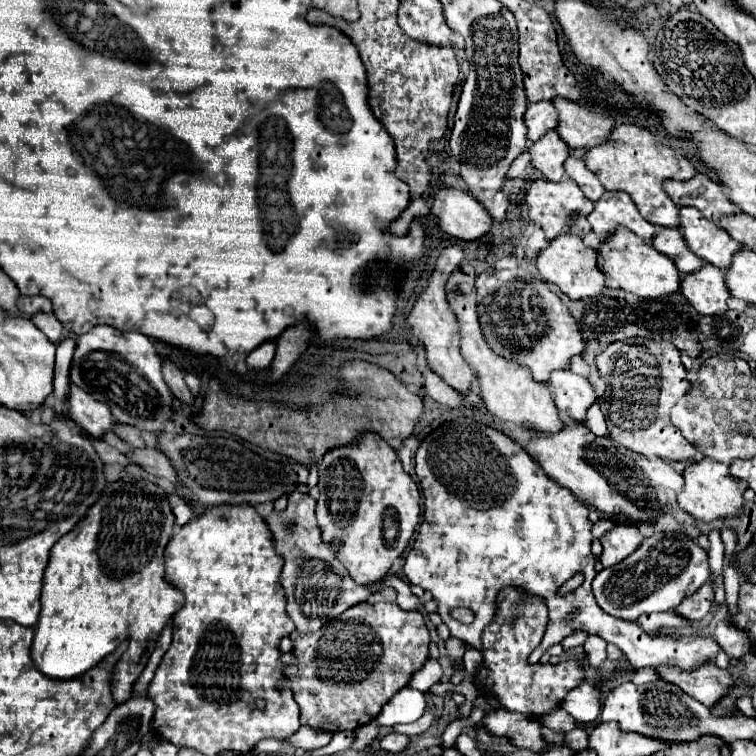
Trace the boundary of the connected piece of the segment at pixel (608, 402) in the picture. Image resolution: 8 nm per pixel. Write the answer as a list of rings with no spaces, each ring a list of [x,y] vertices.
[[[651,339],[649,345],[613,343],[595,357],[595,365],[607,383],[599,405],[615,443],[629,447],[639,455],[659,457],[665,461],[685,461],[695,457],[695,447],[685,441],[685,437],[669,421],[669,409],[691,387],[687,371],[679,359],[679,349],[673,343]]]

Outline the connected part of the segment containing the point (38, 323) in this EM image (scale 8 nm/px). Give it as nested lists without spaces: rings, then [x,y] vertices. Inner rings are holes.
[[[35,313],[31,317],[31,323],[35,327],[39,327],[47,335],[47,339],[51,343],[59,343],[59,339],[61,339],[61,335],[65,331],[65,325],[53,313]]]

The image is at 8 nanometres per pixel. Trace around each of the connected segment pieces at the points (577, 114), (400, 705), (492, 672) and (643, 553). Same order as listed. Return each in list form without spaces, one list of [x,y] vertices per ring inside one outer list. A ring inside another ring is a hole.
[[[563,97],[553,99],[553,107],[559,113],[557,133],[559,137],[573,149],[595,147],[607,141],[609,131],[613,129],[615,121],[607,117],[599,117],[575,101],[567,101]]]
[[[403,687],[383,705],[381,715],[377,717],[379,725],[393,727],[397,723],[415,723],[425,713],[425,697],[413,687]]]
[[[507,587],[507,589],[501,589],[497,603],[499,603],[497,617],[483,631],[483,649],[481,649],[483,663],[479,665],[479,669],[475,673],[475,687],[477,687],[481,697],[497,699],[499,705],[505,707],[507,711],[521,713],[527,719],[539,719],[541,715],[545,715],[545,713],[549,713],[553,709],[559,709],[563,699],[567,697],[567,693],[571,689],[575,689],[579,683],[583,683],[585,667],[579,665],[575,659],[561,661],[557,665],[531,665],[527,661],[529,653],[540,644],[549,621],[547,605],[545,605],[545,601],[541,597],[529,597],[527,593],[523,593],[517,587]]]
[[[657,531],[651,537],[647,537],[627,559],[619,561],[617,565],[603,569],[593,579],[593,595],[603,611],[607,611],[613,617],[621,617],[627,621],[637,621],[641,613],[653,613],[653,611],[673,611],[685,597],[693,595],[703,583],[707,583],[711,577],[709,567],[709,555],[703,547],[699,547],[697,539],[691,539],[683,533],[663,533]]]

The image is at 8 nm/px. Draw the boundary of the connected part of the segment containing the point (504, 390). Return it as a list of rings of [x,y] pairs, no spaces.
[[[463,261],[461,267],[457,267],[449,279],[445,281],[445,293],[447,303],[453,309],[457,317],[459,327],[459,345],[463,359],[471,365],[477,377],[479,385],[479,397],[483,405],[497,417],[505,421],[513,421],[521,427],[529,427],[541,433],[557,433],[563,427],[563,421],[559,419],[559,411],[555,409],[553,395],[545,383],[539,383],[533,379],[531,369],[525,365],[519,365],[511,359],[505,359],[497,355],[487,339],[483,337],[483,329],[477,317],[477,289],[475,289],[475,267],[469,261]]]

